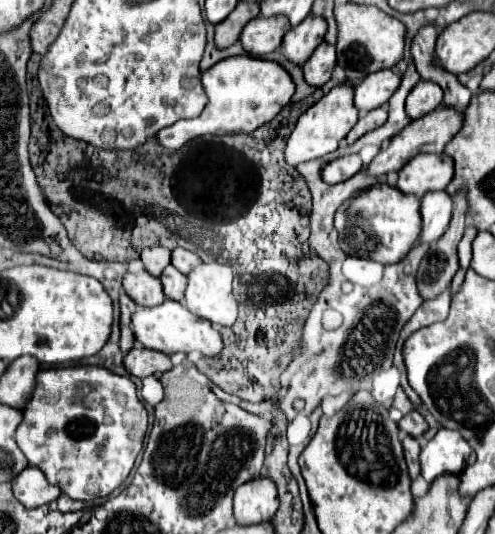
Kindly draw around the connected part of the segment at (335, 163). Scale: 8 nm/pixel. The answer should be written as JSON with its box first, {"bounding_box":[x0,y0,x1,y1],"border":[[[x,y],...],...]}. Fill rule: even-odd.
{"bounding_box":[323,154,363,184],"border":[[[347,154],[347,156],[341,156],[341,158],[331,160],[323,168],[323,180],[329,182],[329,184],[337,184],[337,182],[343,182],[343,180],[351,178],[361,168],[363,168],[361,156],[359,154]]]}

